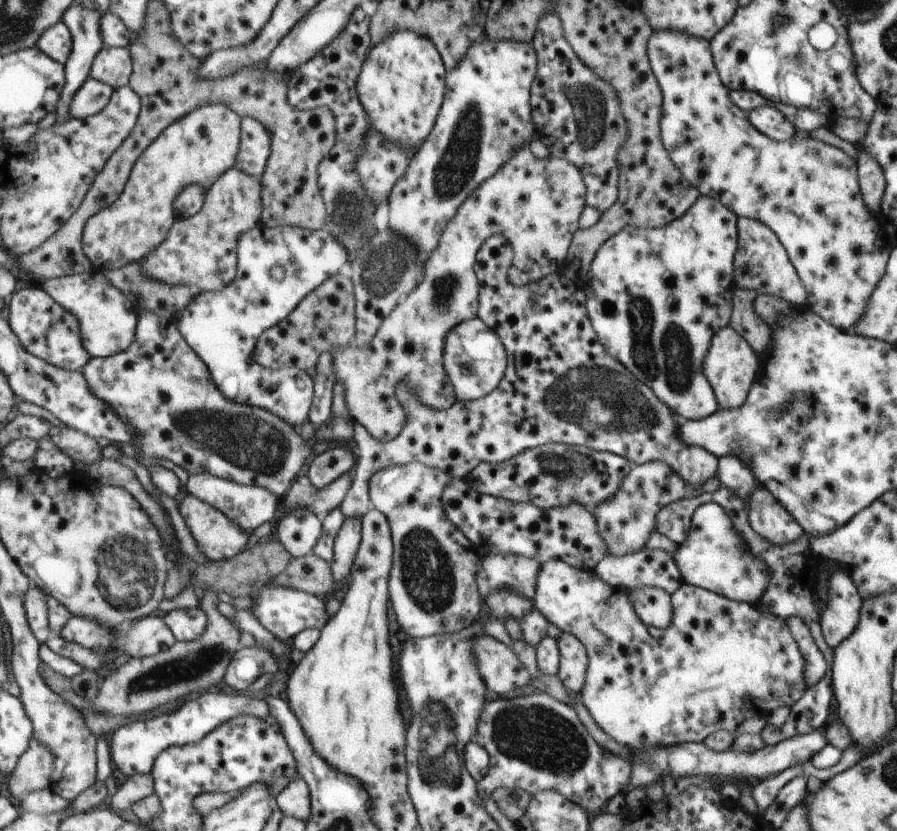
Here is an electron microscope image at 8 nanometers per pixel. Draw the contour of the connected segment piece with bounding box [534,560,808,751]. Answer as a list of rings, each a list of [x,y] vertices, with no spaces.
[[[551,560],[548,563],[542,563],[540,566],[539,579],[536,580],[536,596],[534,596],[534,608],[538,609],[547,620],[555,624],[561,631],[566,630],[574,634],[582,644],[587,648],[588,654],[588,672],[586,682],[580,694],[581,700],[594,720],[598,728],[614,738],[620,746],[626,746],[632,750],[648,750],[648,748],[664,748],[664,746],[674,746],[684,742],[703,743],[711,734],[716,734],[720,730],[726,732],[740,733],[740,724],[746,722],[753,716],[768,718],[776,708],[791,707],[799,702],[807,691],[808,684],[804,682],[804,668],[807,667],[807,658],[803,656],[794,634],[788,628],[787,621],[782,620],[774,614],[760,612],[755,605],[747,602],[736,602],[731,598],[724,598],[714,591],[709,591],[696,585],[689,585],[684,582],[678,591],[673,592],[672,608],[675,609],[675,619],[672,624],[664,630],[660,640],[652,638],[647,632],[647,628],[640,622],[634,612],[634,607],[630,604],[628,596],[624,590],[613,587],[611,584],[604,582],[594,572],[587,570],[578,570],[563,560]]]

